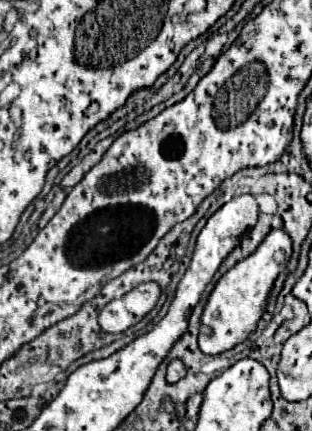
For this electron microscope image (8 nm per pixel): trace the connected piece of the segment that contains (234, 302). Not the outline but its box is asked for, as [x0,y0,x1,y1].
[198,232,292,355]

